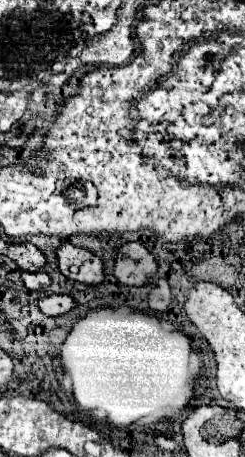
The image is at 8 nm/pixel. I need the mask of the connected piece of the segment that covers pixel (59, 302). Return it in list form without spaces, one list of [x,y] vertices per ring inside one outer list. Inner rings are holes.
[[[48,295],[38,299],[38,309],[44,315],[52,315],[52,317],[70,311],[72,307],[74,307],[74,299],[70,295]]]

